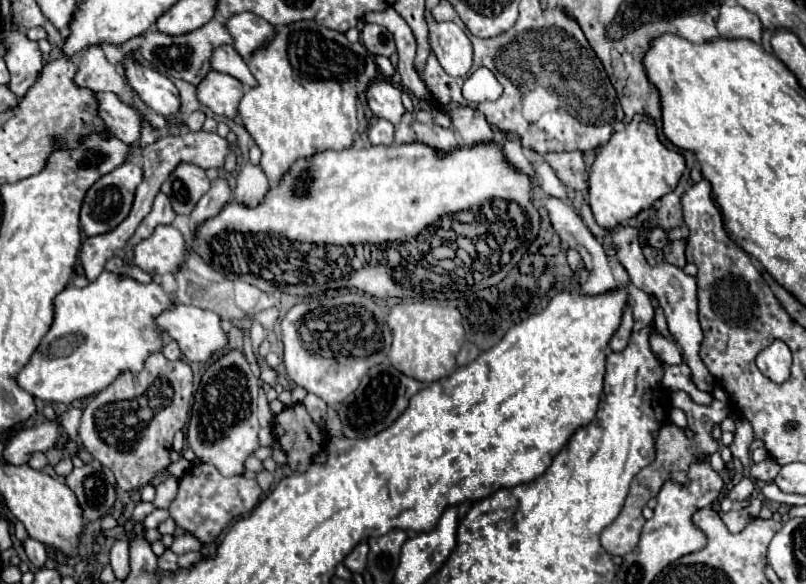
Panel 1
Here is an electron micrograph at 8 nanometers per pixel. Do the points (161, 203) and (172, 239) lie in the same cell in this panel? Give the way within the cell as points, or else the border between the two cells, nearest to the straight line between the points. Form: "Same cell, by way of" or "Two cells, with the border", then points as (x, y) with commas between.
Two cells, with the border (131, 263), (132, 248), (135, 248), (135, 244), (151, 236), (155, 227), (171, 224)

